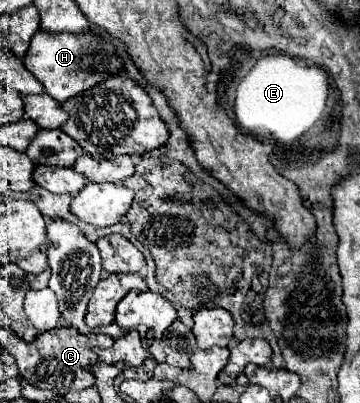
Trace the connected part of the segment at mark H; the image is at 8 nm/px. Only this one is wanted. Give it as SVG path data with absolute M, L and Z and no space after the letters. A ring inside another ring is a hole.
M38 30L24 56L24 66L42 82L44 92L60 104L110 76L122 74L122 58L116 54L114 38L94 30L86 34L42 34Z

